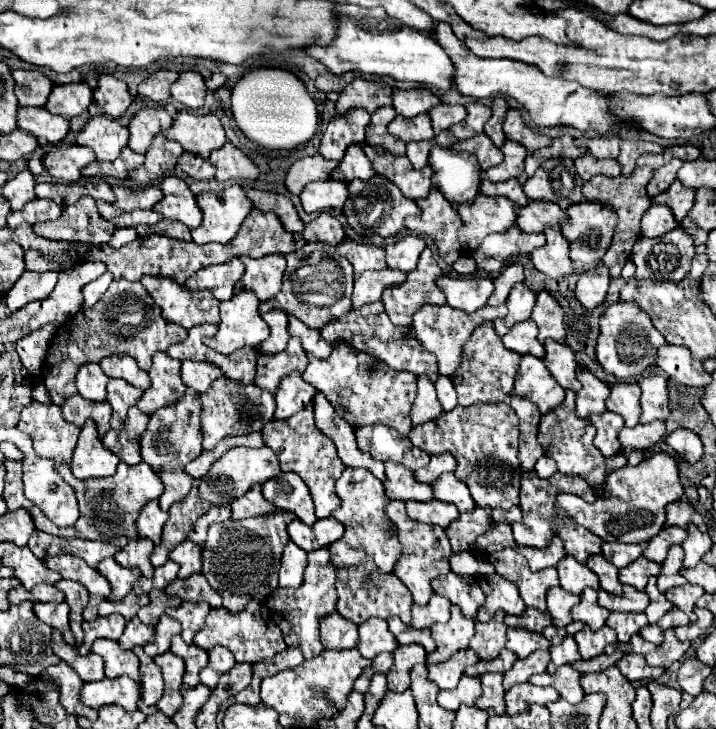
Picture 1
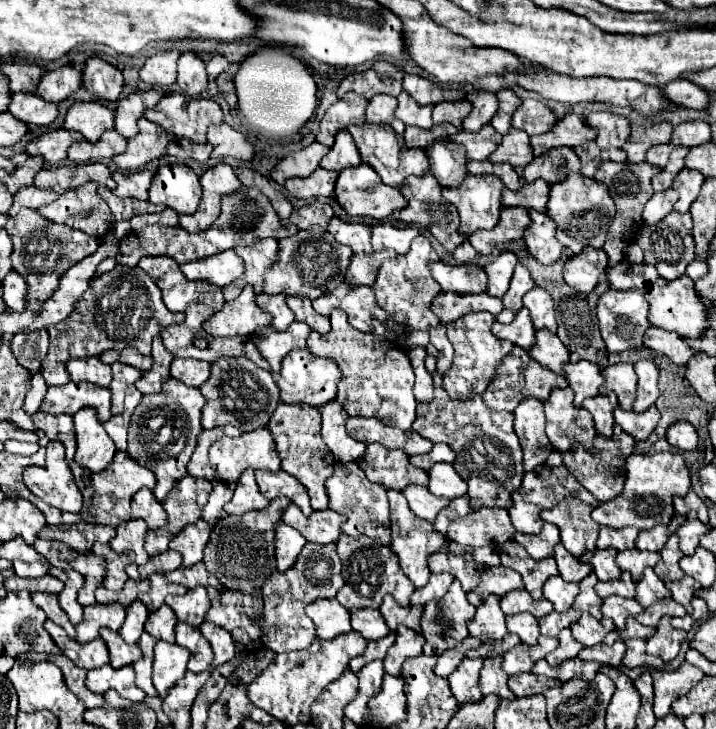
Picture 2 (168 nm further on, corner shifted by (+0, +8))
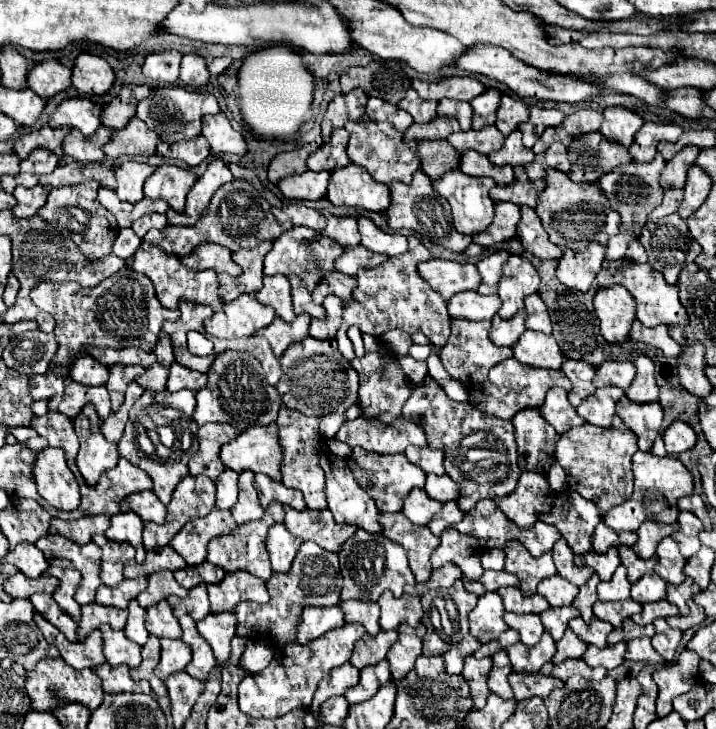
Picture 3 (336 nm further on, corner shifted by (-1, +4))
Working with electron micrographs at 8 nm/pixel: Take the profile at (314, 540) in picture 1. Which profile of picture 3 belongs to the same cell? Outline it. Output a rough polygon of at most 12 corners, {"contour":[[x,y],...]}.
{"contour":[[285,506],[293,536],[329,552],[357,532],[335,524],[329,510],[297,512]]}

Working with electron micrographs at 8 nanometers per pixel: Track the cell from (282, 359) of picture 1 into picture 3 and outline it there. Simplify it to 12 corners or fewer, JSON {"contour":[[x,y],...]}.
{"contour":[[311,316],[293,322],[275,318],[259,336],[279,358],[287,346],[307,336]]}

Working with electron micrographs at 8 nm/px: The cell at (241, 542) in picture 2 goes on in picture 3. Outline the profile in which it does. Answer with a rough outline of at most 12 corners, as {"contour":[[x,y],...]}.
{"contour":[[263,518],[211,542],[207,560],[267,580]]}

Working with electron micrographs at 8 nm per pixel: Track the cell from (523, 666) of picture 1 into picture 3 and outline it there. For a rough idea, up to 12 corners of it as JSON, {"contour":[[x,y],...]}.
{"contour":[[545,632],[535,646],[507,648],[513,670],[539,672],[553,658],[555,640]]}

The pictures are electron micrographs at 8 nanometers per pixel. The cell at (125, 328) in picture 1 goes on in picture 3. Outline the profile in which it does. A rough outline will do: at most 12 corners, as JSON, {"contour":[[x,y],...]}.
{"contour":[[129,268],[95,288],[39,282],[67,376],[81,346],[153,350],[165,310]]}

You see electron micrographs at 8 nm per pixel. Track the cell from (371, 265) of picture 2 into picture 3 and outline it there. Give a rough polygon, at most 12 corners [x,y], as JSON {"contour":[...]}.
{"contour":[[361,244],[349,246],[335,260],[335,270],[355,276],[359,268],[379,266],[386,254]]}

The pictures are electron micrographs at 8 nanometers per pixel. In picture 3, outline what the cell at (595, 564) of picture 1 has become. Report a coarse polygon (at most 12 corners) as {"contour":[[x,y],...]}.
{"contour":[[617,548],[603,554],[589,552],[583,558],[601,580],[609,580],[621,564]]}

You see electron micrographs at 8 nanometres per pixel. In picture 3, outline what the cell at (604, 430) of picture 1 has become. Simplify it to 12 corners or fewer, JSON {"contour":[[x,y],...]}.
{"contour":[[599,388],[577,414],[593,426],[609,428],[621,388]]}

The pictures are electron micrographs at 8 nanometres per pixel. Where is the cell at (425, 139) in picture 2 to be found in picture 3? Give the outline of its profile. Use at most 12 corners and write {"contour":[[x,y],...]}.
{"contour":[[456,119],[413,123],[405,140],[434,140],[460,131]]}

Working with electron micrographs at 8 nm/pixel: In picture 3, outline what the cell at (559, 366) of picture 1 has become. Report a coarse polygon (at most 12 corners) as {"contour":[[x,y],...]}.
{"contour":[[525,330],[513,358],[533,368],[561,368],[553,336]]}

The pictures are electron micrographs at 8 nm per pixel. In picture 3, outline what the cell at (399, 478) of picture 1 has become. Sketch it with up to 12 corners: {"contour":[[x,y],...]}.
{"contour":[[353,448],[347,462],[381,512],[401,512],[425,472],[405,454]]}

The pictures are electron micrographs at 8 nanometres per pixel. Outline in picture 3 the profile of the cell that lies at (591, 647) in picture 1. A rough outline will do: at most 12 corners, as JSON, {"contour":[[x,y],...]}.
{"contour":[[583,618],[569,620],[583,642],[607,646],[611,624],[599,618],[585,624]]}

